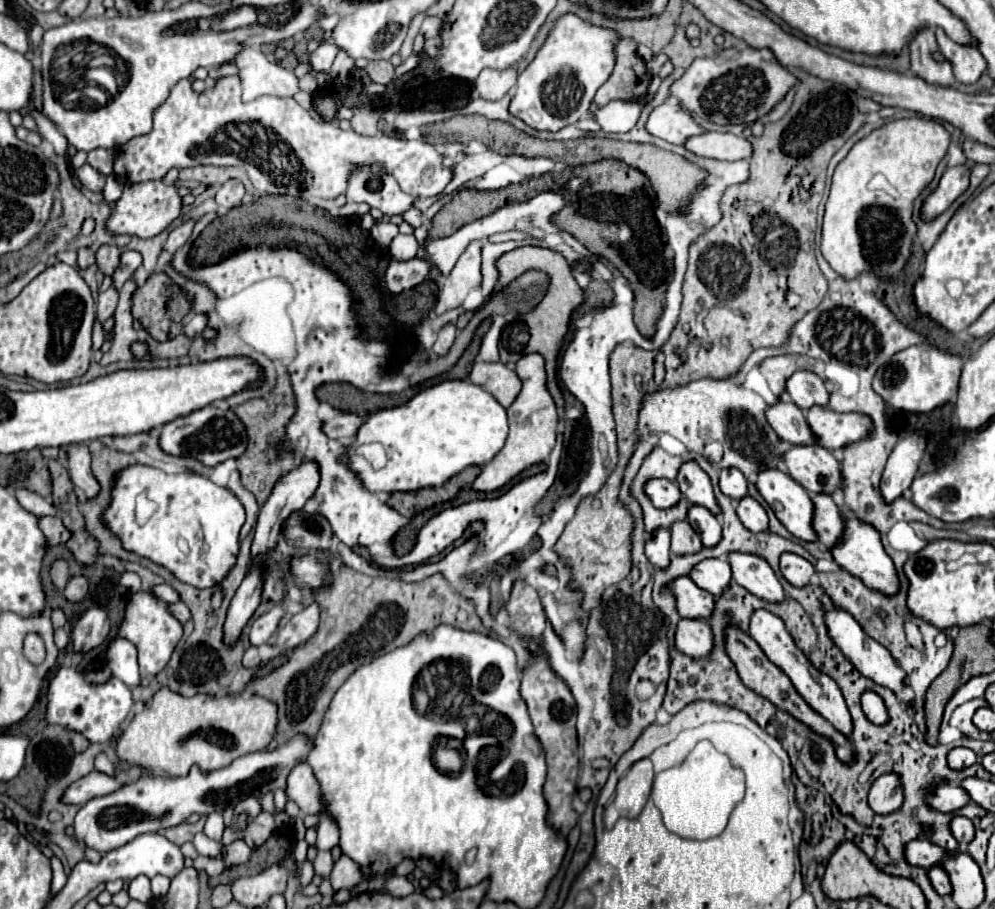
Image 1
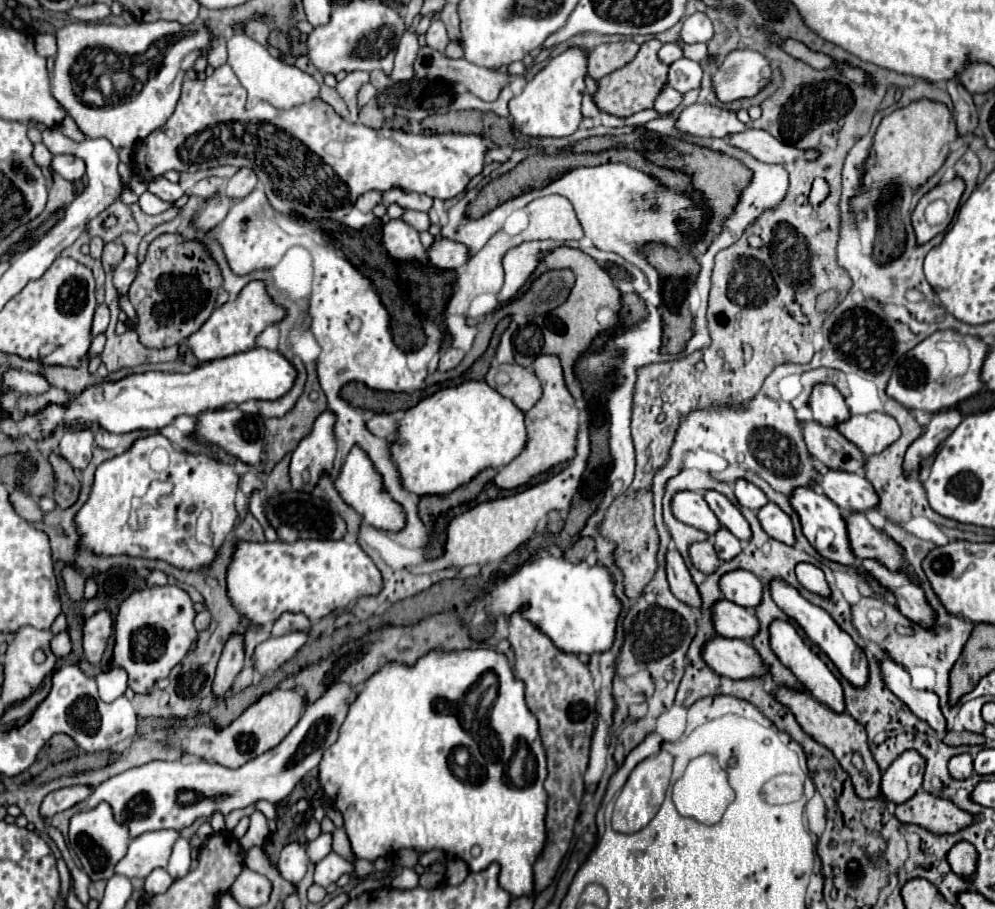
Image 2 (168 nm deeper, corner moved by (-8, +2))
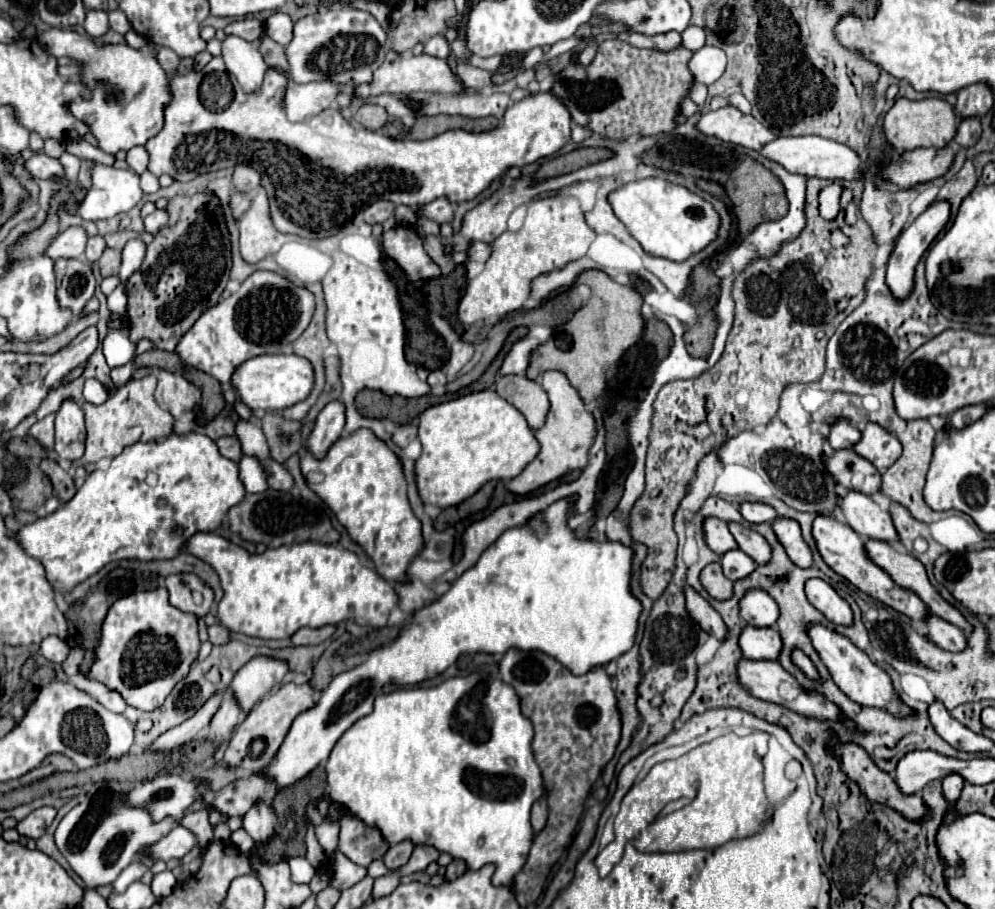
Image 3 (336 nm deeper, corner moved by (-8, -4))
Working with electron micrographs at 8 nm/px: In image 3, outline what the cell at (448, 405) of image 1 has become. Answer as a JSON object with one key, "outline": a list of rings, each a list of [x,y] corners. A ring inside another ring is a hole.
{"outline":[[[495,390],[473,392],[437,406],[419,416],[423,454],[415,464],[417,488],[425,504],[457,506],[489,480],[511,480],[539,454],[539,442],[525,416]]]}

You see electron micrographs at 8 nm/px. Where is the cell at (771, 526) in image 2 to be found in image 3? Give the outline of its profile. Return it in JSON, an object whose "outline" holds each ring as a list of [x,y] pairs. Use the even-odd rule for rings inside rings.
{"outline":[[[777,518],[773,522],[773,530],[775,530],[779,542],[783,544],[787,556],[791,558],[791,562],[795,562],[799,568],[811,568],[813,552],[807,546],[807,542],[803,540],[799,524],[789,518]]]}

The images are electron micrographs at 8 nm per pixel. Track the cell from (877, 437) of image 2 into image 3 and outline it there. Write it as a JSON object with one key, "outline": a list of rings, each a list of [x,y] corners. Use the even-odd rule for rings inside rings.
{"outline":[[[869,422],[863,430],[861,442],[857,442],[855,446],[855,452],[869,460],[877,470],[883,470],[901,456],[901,442],[879,424]]]}

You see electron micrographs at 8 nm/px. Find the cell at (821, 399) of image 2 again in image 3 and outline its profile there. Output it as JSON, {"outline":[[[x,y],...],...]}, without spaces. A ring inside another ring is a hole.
{"outline":[[[839,420],[831,426],[831,434],[827,440],[833,450],[849,450],[861,440],[861,432],[857,428],[853,428],[849,422]]]}

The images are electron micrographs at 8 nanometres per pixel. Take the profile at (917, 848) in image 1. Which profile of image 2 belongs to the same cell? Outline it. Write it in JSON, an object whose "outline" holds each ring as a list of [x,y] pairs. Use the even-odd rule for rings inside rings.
{"outline":[[[957,842],[947,852],[947,862],[959,878],[963,878],[965,882],[971,882],[977,872],[977,850],[969,842]]]}

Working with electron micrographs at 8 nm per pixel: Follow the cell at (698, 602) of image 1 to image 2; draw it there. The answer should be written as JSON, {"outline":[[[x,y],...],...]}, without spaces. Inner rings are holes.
{"outline":[[[721,598],[713,604],[711,620],[713,620],[715,632],[725,638],[749,640],[757,634],[757,628],[759,628],[759,622],[753,616],[753,612],[749,612],[747,608],[733,604],[725,598]]]}

